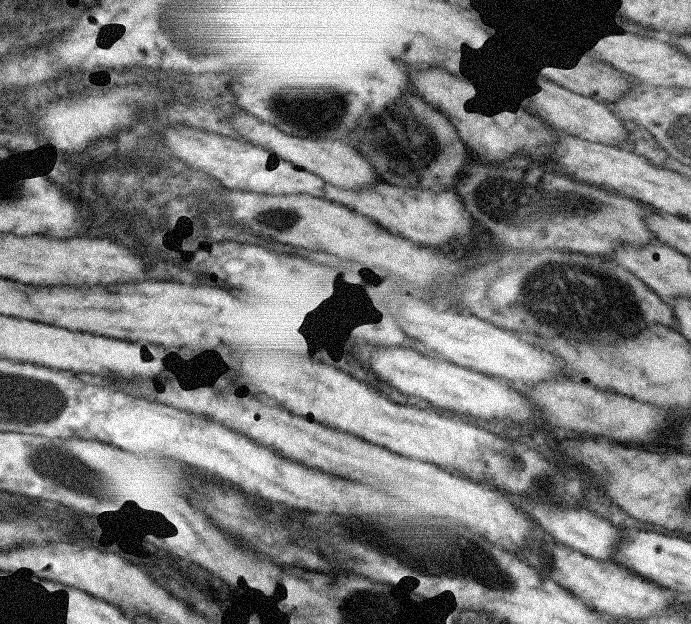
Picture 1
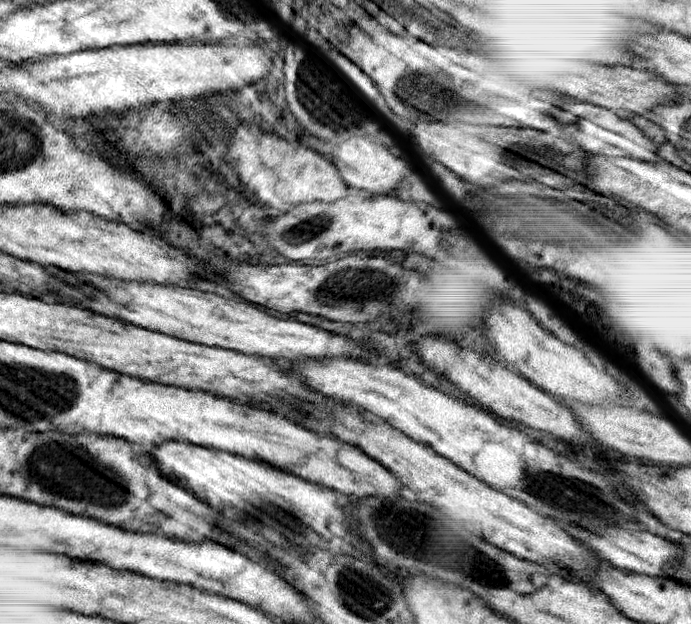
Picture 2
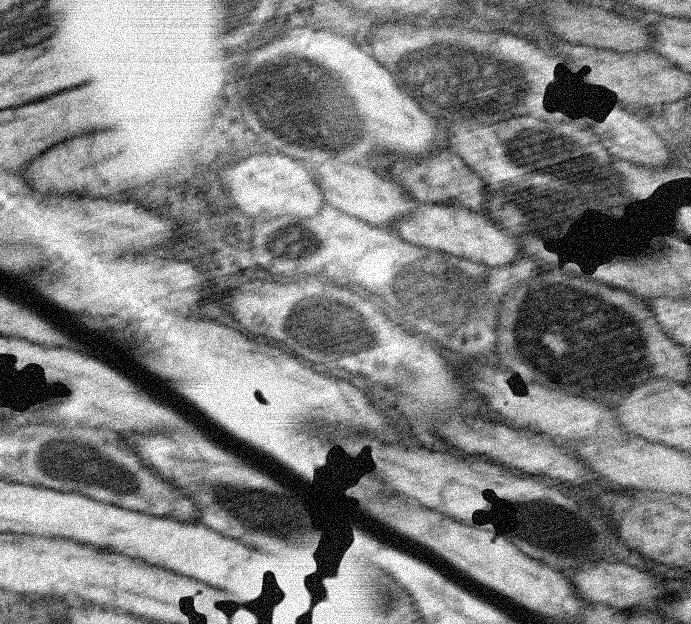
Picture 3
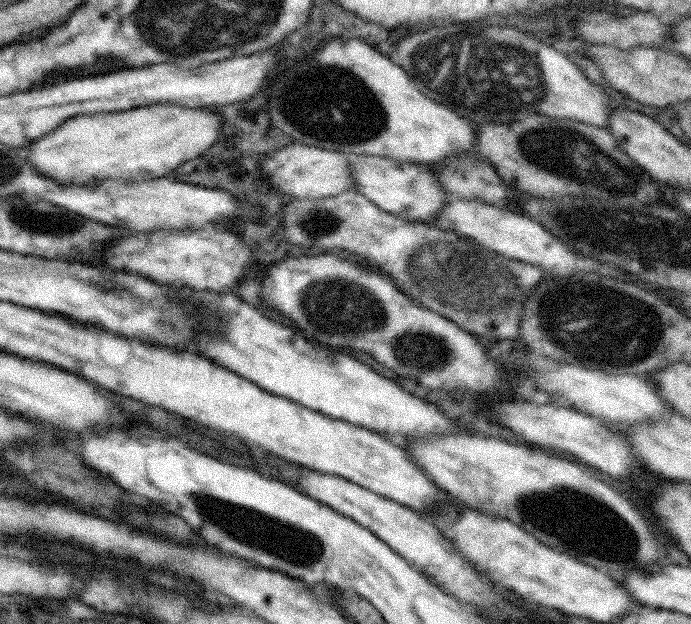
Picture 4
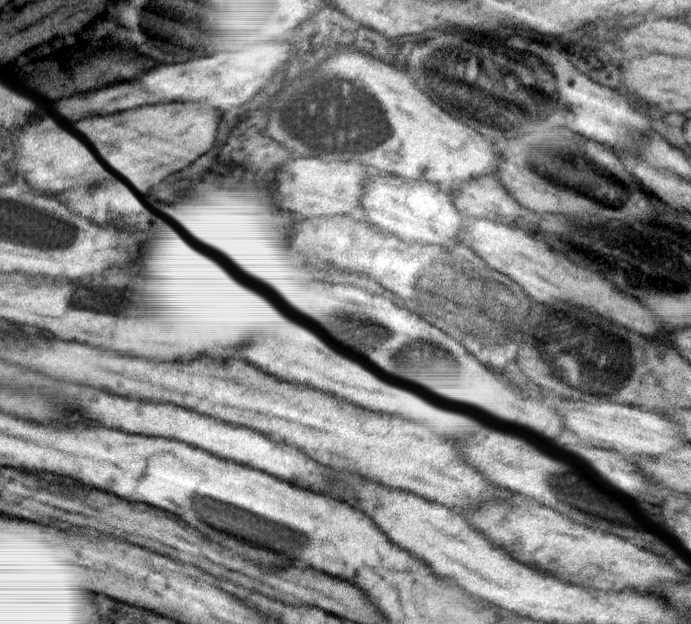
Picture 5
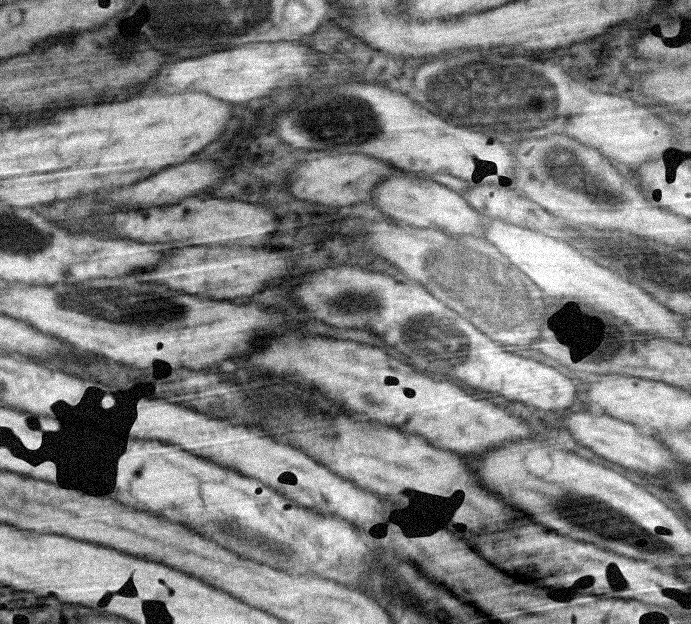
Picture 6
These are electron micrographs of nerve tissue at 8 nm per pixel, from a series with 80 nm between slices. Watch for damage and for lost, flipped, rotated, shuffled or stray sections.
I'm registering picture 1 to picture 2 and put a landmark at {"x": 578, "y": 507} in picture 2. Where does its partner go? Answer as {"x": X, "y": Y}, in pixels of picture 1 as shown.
{"x": 564, "y": 502}

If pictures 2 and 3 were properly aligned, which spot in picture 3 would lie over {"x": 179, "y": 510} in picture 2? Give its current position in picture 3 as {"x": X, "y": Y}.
{"x": 188, "y": 501}

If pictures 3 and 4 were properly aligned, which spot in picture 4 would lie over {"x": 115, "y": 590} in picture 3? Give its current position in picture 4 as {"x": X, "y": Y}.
{"x": 106, "y": 596}

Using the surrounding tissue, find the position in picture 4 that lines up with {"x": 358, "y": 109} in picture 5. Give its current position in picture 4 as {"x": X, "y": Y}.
{"x": 361, "y": 104}

